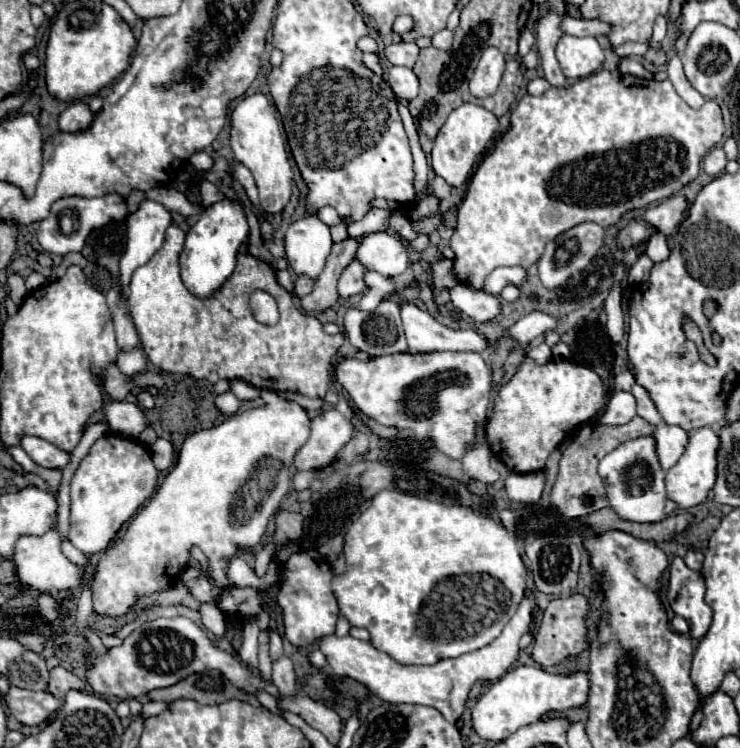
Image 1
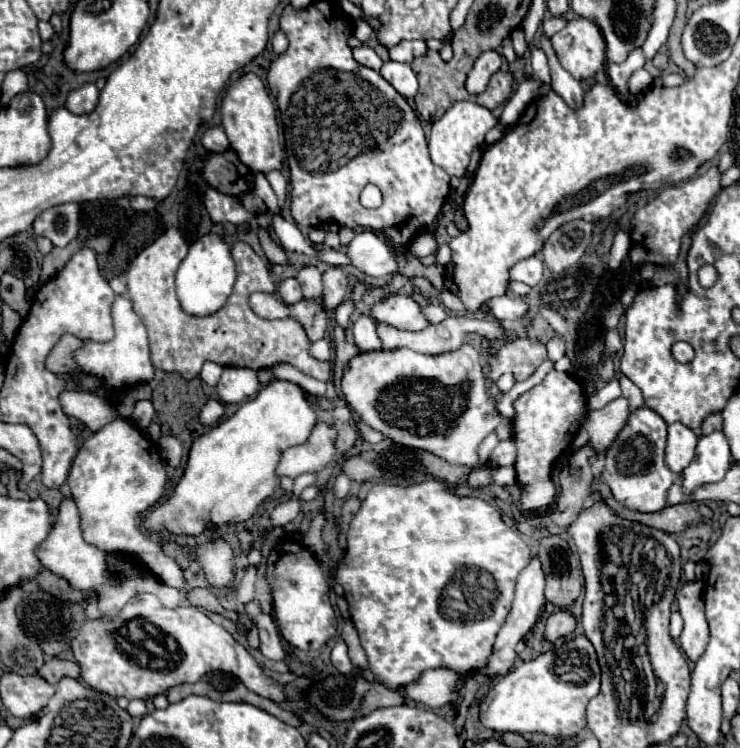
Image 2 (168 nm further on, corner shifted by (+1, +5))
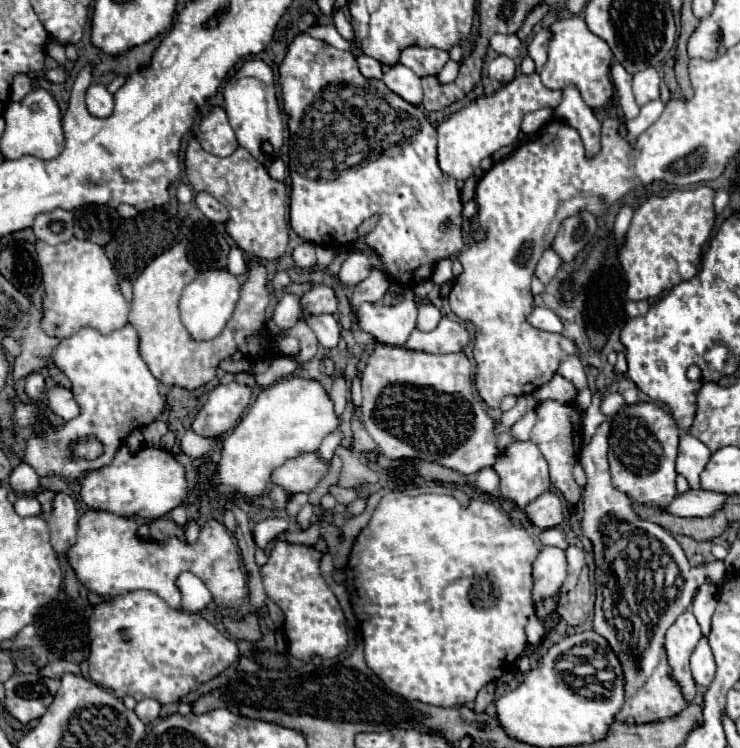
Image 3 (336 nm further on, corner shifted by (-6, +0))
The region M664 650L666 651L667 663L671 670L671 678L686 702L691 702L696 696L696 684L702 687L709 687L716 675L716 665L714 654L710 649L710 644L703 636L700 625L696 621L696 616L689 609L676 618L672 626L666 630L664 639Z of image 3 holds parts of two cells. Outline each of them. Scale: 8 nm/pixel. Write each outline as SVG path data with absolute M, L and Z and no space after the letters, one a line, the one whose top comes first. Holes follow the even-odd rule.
M691 609L678 616L665 633L664 650L671 678L680 687L686 702L691 702L696 696L697 683L694 682L689 660L702 637L700 625Z
M706 637L700 638L692 656L690 656L689 664L694 682L705 688L709 687L716 675L717 667L714 654Z

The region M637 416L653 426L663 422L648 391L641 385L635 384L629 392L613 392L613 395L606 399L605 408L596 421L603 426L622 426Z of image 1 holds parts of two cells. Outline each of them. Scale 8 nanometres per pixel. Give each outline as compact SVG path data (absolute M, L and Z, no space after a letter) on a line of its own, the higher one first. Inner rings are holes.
M635 384L632 385L629 392L631 395L634 395L637 406L637 416L639 416L639 418L644 419L653 426L658 426L660 422L663 422L658 410L656 410L654 402L650 399L650 395L648 395L648 391L646 391L644 387Z
M620 391L613 392L613 395L606 399L605 408L600 412L596 421L603 426L622 426L634 417L637 417L634 395Z

